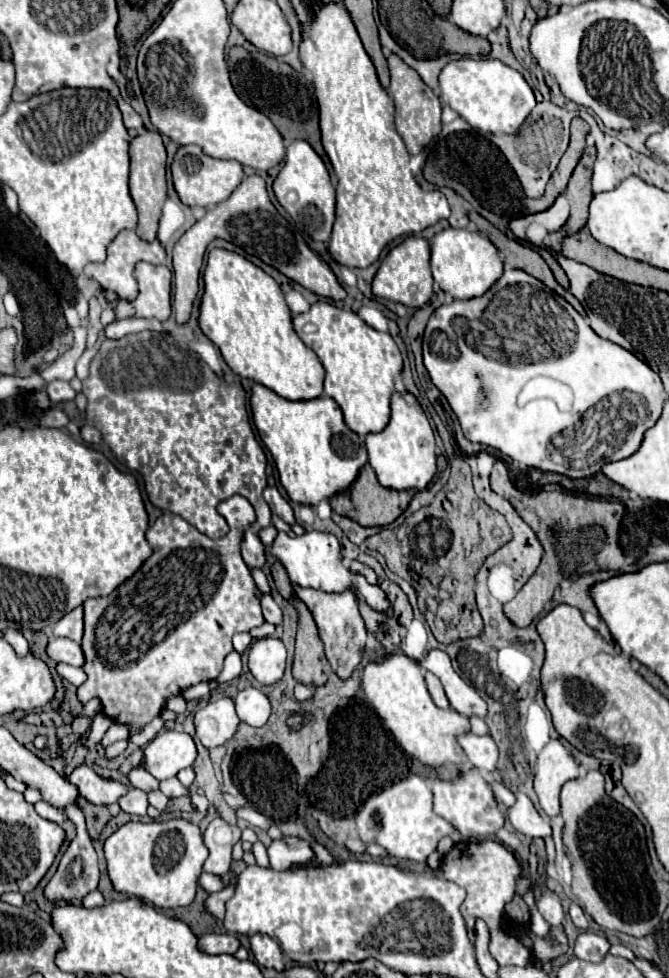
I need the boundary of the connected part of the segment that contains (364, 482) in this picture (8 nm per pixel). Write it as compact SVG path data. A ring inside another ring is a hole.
M366 465L360 471L358 479L352 483L352 487L334 495L330 499L330 505L338 515L360 523L362 527L382 527L382 525L390 525L394 519L398 519L404 513L404 509L408 507L414 493L416 491L392 491L392 489L386 489L386 487L380 487L380 483L374 477L374 501L372 501L372 467ZM364 491L366 491L366 501L364 501Z

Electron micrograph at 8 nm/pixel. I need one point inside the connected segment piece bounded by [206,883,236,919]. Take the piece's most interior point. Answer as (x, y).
(216, 903)

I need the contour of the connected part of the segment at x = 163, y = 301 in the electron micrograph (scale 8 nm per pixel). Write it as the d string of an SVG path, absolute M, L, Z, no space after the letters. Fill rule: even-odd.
M138 263L136 279L140 285L140 295L132 301L136 307L136 317L154 317L166 321L170 317L170 291L172 291L172 271L164 265Z

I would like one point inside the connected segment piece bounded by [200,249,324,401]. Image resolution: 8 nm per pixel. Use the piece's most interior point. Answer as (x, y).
(244, 313)

